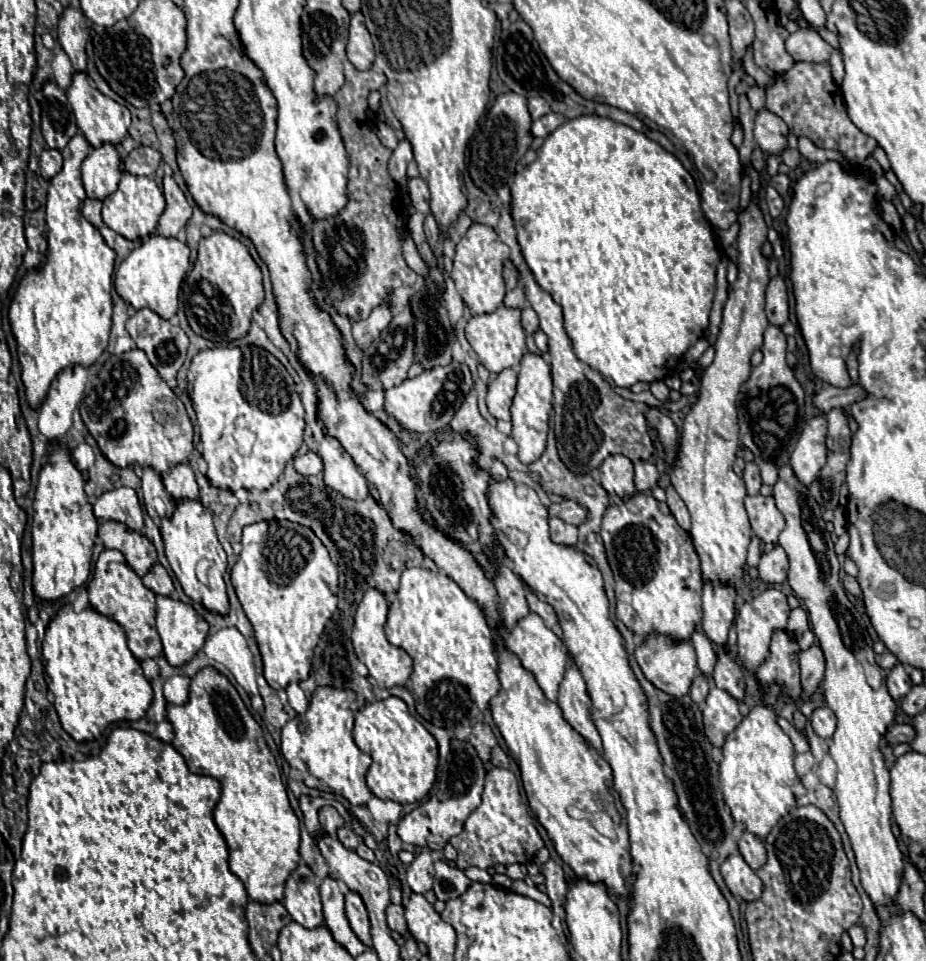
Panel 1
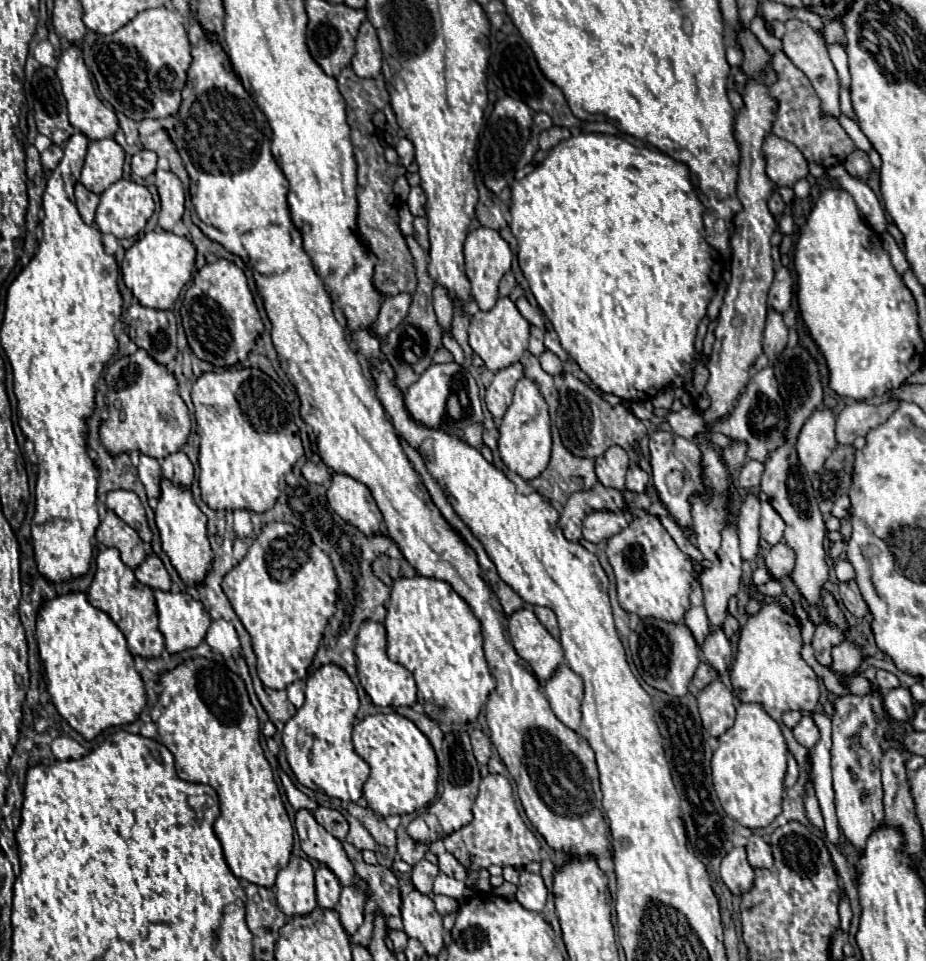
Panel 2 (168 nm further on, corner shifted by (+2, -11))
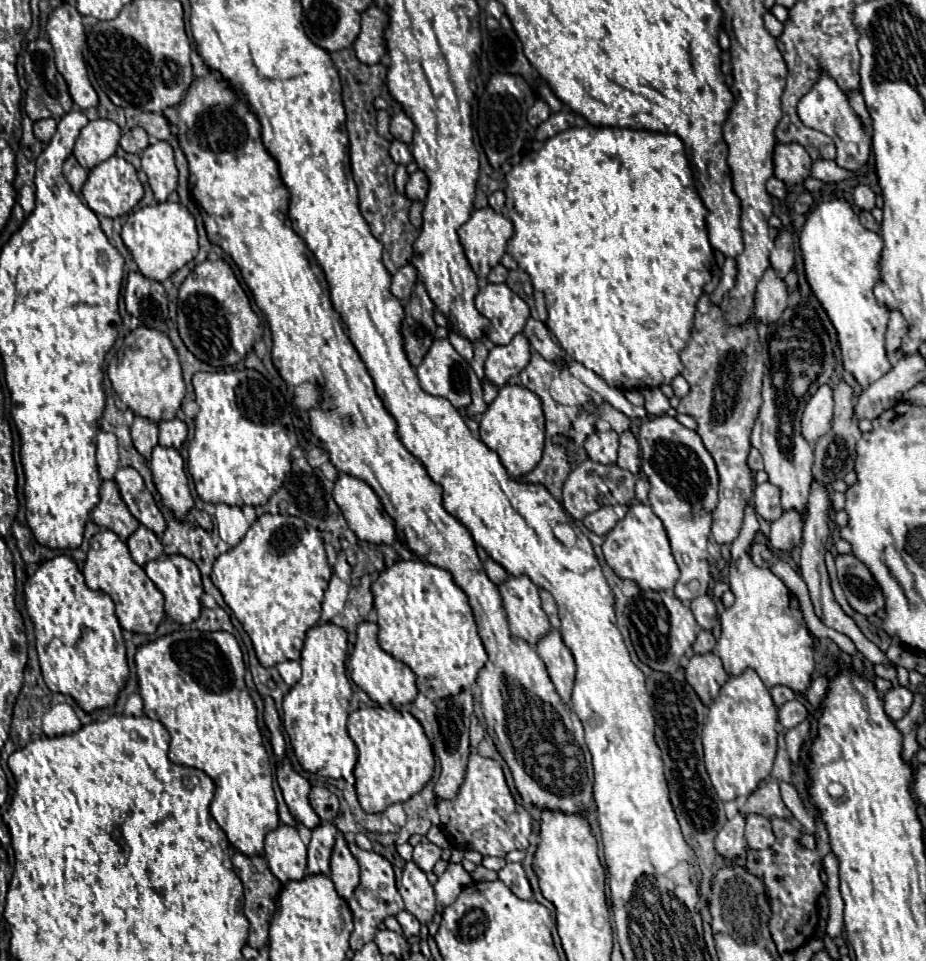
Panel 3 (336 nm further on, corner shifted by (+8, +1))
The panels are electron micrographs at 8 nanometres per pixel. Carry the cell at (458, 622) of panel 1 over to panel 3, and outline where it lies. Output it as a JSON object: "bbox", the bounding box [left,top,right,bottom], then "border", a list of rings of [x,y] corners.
{"bbox":[372,561,488,701],"border":[[[396,561],[372,583],[380,647],[416,673],[418,691],[440,701],[470,689],[488,655],[478,637],[468,597],[446,569],[424,561]]]}

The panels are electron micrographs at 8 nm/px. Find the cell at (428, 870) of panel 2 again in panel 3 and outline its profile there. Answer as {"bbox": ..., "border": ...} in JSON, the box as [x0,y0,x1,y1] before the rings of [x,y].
{"bbox":[412,841,442,873],"border":[[[424,841],[424,843],[420,843],[420,845],[414,847],[414,857],[412,857],[412,861],[414,861],[424,873],[428,873],[428,871],[432,871],[432,867],[436,865],[436,861],[440,859],[440,853],[442,853],[440,847]]]}

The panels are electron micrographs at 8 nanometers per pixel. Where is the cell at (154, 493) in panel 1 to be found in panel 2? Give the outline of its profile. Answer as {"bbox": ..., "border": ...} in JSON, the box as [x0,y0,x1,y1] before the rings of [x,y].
{"bbox":[138,455,162,501],"border":[[[140,455],[138,475],[140,475],[140,479],[142,479],[144,487],[146,487],[146,493],[148,493],[150,501],[158,499],[158,495],[160,495],[160,479],[162,479],[158,459],[150,459],[150,455]]]}

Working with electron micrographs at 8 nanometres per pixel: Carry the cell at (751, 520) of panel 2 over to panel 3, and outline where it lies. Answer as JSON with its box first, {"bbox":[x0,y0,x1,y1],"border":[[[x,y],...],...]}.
{"bbox":[714,503,814,693],"border":[[[748,503],[744,509],[742,531],[730,549],[732,561],[728,583],[736,601],[720,615],[722,635],[714,653],[722,659],[728,675],[740,675],[746,669],[754,669],[768,689],[786,685],[794,693],[804,693],[810,687],[814,671],[812,635],[806,629],[796,595],[782,581],[778,581],[770,569],[760,569],[752,563],[748,551],[758,529],[756,511],[752,503]]]}

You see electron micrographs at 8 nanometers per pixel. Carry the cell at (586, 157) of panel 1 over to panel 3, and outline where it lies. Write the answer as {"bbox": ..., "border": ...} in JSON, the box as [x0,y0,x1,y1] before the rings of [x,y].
{"bbox":[506,127,714,389],"border":[[[592,127],[584,129],[566,129],[550,137],[540,151],[526,155],[512,171],[506,175],[506,215],[514,225],[514,237],[508,241],[508,253],[516,259],[522,271],[530,275],[534,289],[542,291],[546,297],[548,309],[548,329],[558,339],[560,347],[586,369],[600,375],[610,387],[618,389],[644,389],[670,383],[682,371],[680,351],[690,339],[690,329],[694,321],[696,301],[702,295],[704,285],[712,275],[714,253],[706,235],[706,207],[702,205],[698,193],[694,191],[692,171],[684,153],[684,145],[676,135],[652,133],[652,131],[634,131],[620,127]]]}

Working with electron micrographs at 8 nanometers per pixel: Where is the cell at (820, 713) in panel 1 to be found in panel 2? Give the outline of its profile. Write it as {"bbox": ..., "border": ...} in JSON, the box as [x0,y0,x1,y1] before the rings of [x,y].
{"bbox":[792,715,820,749],"border":[[[804,715],[798,721],[798,725],[792,729],[792,733],[794,733],[794,739],[800,745],[804,745],[806,749],[812,749],[816,745],[816,741],[820,739],[820,731],[818,731],[816,723],[812,721],[812,717],[808,717],[808,715]]]}

